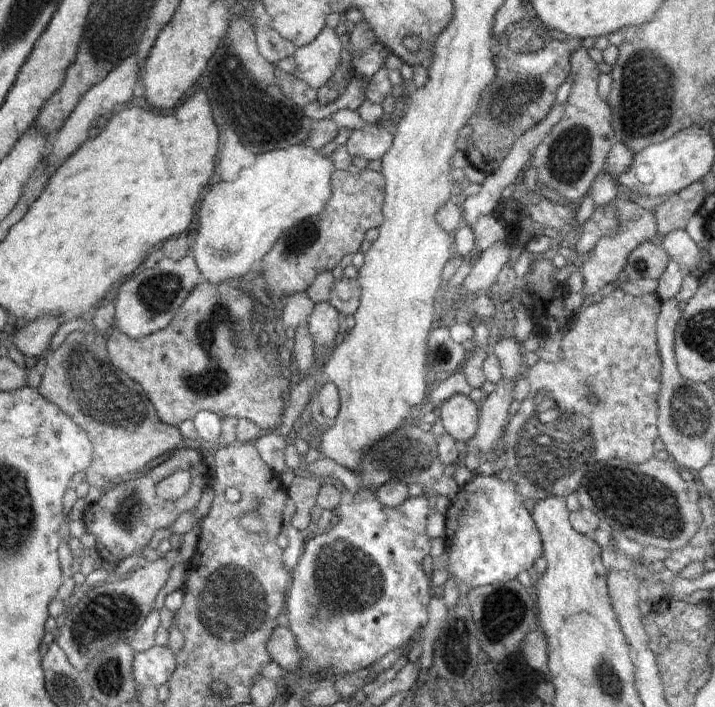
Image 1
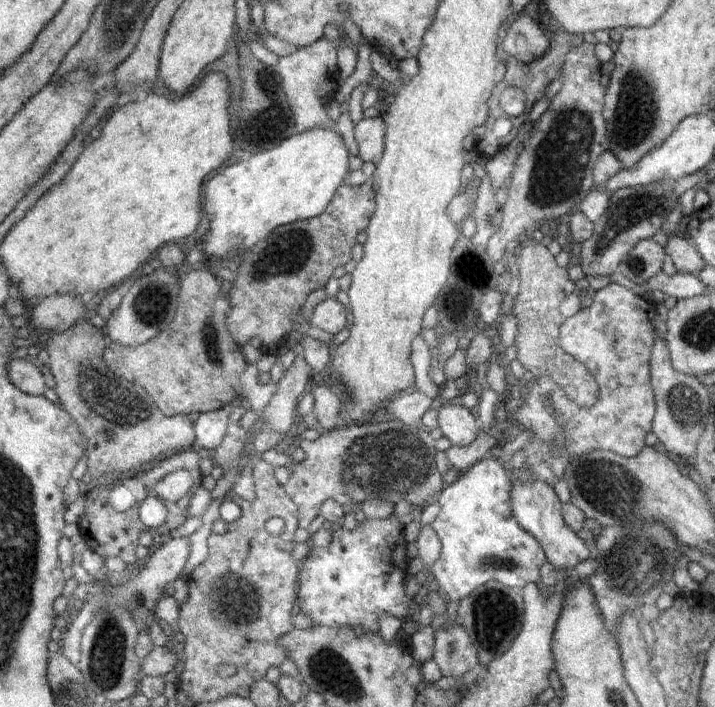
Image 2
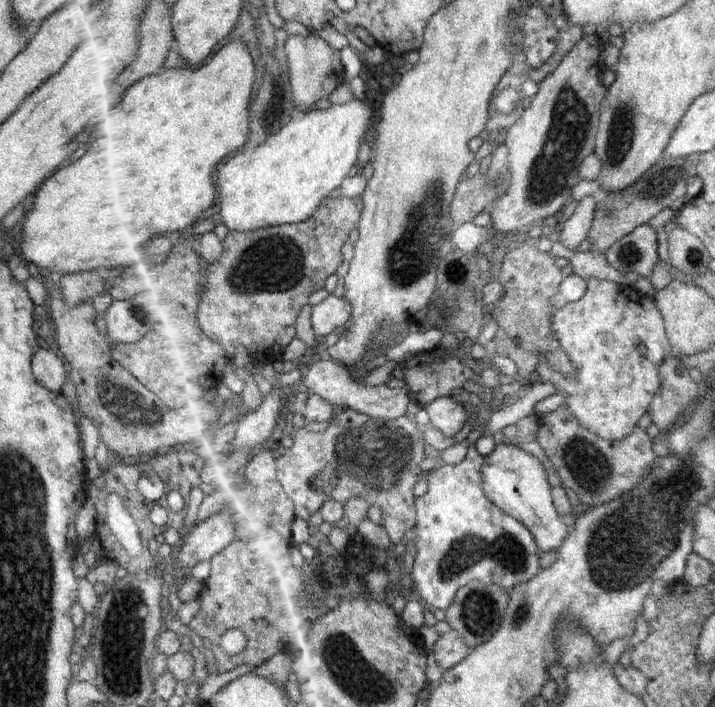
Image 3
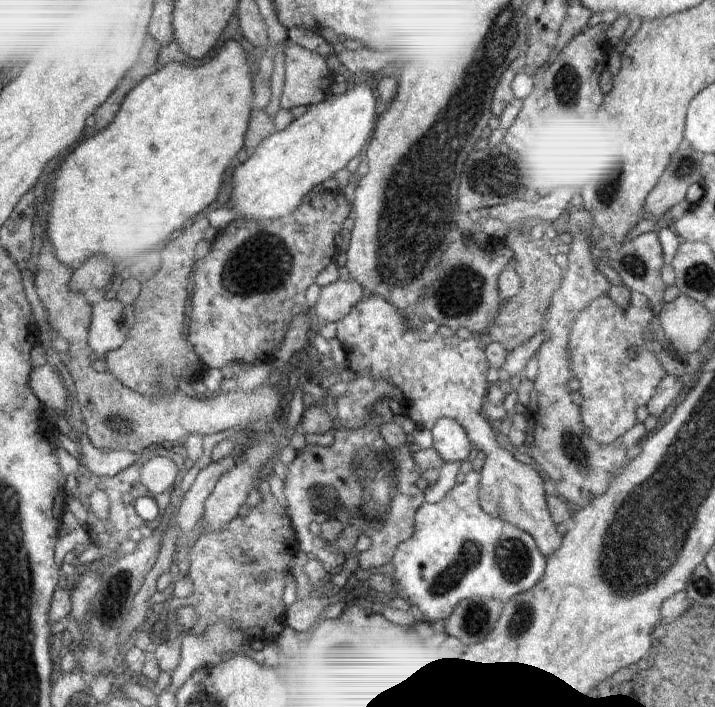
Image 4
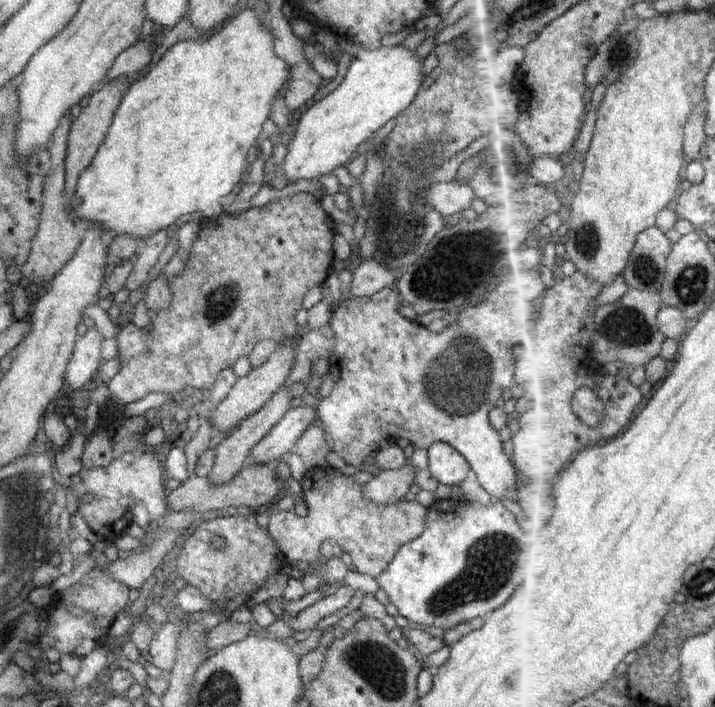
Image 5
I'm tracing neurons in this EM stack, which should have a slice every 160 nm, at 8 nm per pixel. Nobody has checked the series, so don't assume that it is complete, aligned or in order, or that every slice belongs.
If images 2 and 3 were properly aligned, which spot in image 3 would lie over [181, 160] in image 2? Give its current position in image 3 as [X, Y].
[184, 150]

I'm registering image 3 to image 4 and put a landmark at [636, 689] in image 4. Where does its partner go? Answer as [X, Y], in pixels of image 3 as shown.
[630, 672]

